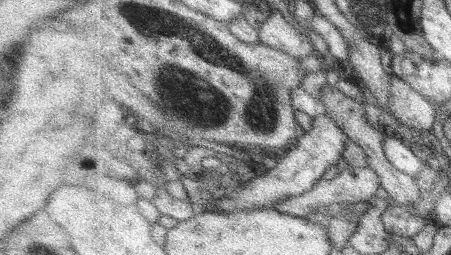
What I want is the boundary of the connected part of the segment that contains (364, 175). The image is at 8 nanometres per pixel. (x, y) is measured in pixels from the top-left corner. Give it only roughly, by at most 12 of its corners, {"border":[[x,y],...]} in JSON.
{"border":[[349,165],[275,208],[316,221],[332,205],[372,201],[382,177]]}

